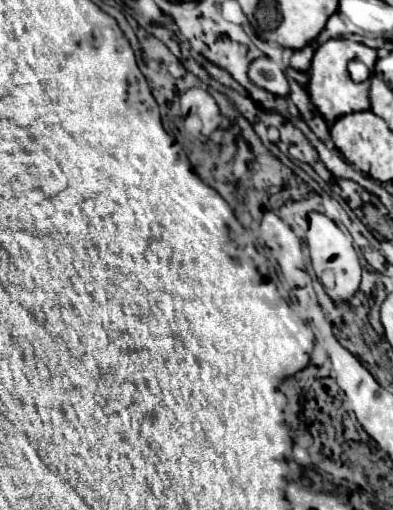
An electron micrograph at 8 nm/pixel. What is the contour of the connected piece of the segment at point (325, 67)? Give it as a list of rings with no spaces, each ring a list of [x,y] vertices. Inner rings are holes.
[[[329,39],[327,43],[323,43],[313,57],[311,63],[311,71],[309,71],[309,85],[307,85],[307,93],[313,101],[313,105],[317,107],[317,111],[323,115],[323,119],[327,123],[337,121],[339,117],[347,115],[347,113],[355,113],[355,111],[367,111],[371,107],[369,103],[369,83],[355,83],[349,77],[347,71],[347,63],[351,59],[359,59],[365,61],[365,65],[373,67],[377,61],[377,51],[357,43],[357,41],[347,41],[347,39]]]

